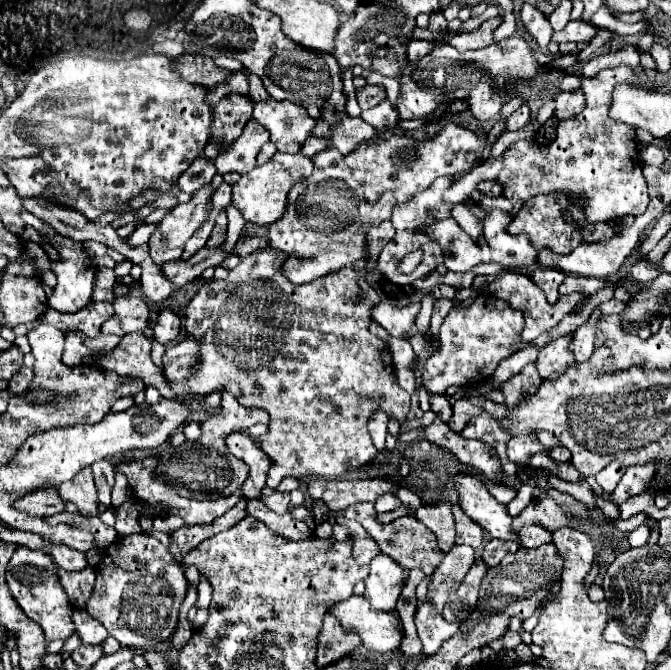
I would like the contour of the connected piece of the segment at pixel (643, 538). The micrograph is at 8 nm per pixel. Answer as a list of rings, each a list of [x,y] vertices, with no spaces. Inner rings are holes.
[[[646,518],[637,529],[627,534],[629,549],[643,546],[647,542],[649,535],[648,518]]]

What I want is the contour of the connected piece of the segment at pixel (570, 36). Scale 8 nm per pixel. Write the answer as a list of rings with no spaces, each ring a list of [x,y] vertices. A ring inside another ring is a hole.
[[[570,20],[564,30],[556,32],[552,36],[552,42],[556,42],[556,44],[564,44],[564,42],[584,42],[584,40],[592,40],[594,36],[596,36],[596,30],[594,30],[592,24],[586,24],[582,20]]]

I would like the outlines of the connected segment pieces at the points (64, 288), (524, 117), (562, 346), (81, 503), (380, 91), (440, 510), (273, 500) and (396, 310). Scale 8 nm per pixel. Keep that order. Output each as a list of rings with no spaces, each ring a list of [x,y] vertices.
[[[48,240],[48,244],[60,254],[60,262],[52,264],[58,278],[54,294],[48,298],[48,306],[58,312],[78,312],[90,302],[94,288],[94,264],[84,248],[66,248]]]
[[[522,104],[514,114],[510,114],[508,122],[506,122],[506,130],[520,130],[530,118],[530,108],[528,104]]]
[[[574,332],[572,334],[562,334],[556,340],[548,342],[540,354],[538,354],[538,372],[542,376],[542,380],[546,380],[550,374],[560,374],[560,370],[564,370],[566,366],[570,366],[574,362],[574,352],[570,350],[570,344],[574,340]]]
[[[86,468],[86,486],[60,486],[60,496],[68,502],[74,502],[80,508],[82,516],[96,516],[98,514],[98,494],[92,470]]]
[[[366,84],[364,88],[360,88],[356,92],[356,98],[358,98],[358,104],[362,110],[370,110],[374,108],[376,104],[380,104],[382,100],[386,100],[386,90],[384,86],[372,86],[372,84]]]
[[[436,502],[436,504],[426,504],[416,510],[416,518],[426,524],[438,540],[438,548],[442,552],[448,552],[454,544],[454,516],[452,516],[452,504],[450,502]]]
[[[274,492],[274,494],[270,494],[270,496],[264,496],[262,500],[264,500],[272,510],[276,510],[276,512],[284,514],[284,512],[288,510],[290,494],[288,494],[288,492]]]
[[[382,300],[382,304],[376,304],[370,310],[370,318],[384,326],[392,336],[402,336],[410,330],[410,326],[416,320],[416,314],[420,312],[420,304],[410,304],[406,308],[388,306],[388,300]]]

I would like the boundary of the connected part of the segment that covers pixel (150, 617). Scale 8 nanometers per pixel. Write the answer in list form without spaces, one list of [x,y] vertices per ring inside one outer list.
[[[132,534],[123,541],[111,544],[104,552],[96,570],[96,584],[84,610],[102,622],[108,632],[128,648],[154,648],[158,642],[168,640],[178,626],[176,606],[184,600],[186,578],[166,546],[154,536]]]

